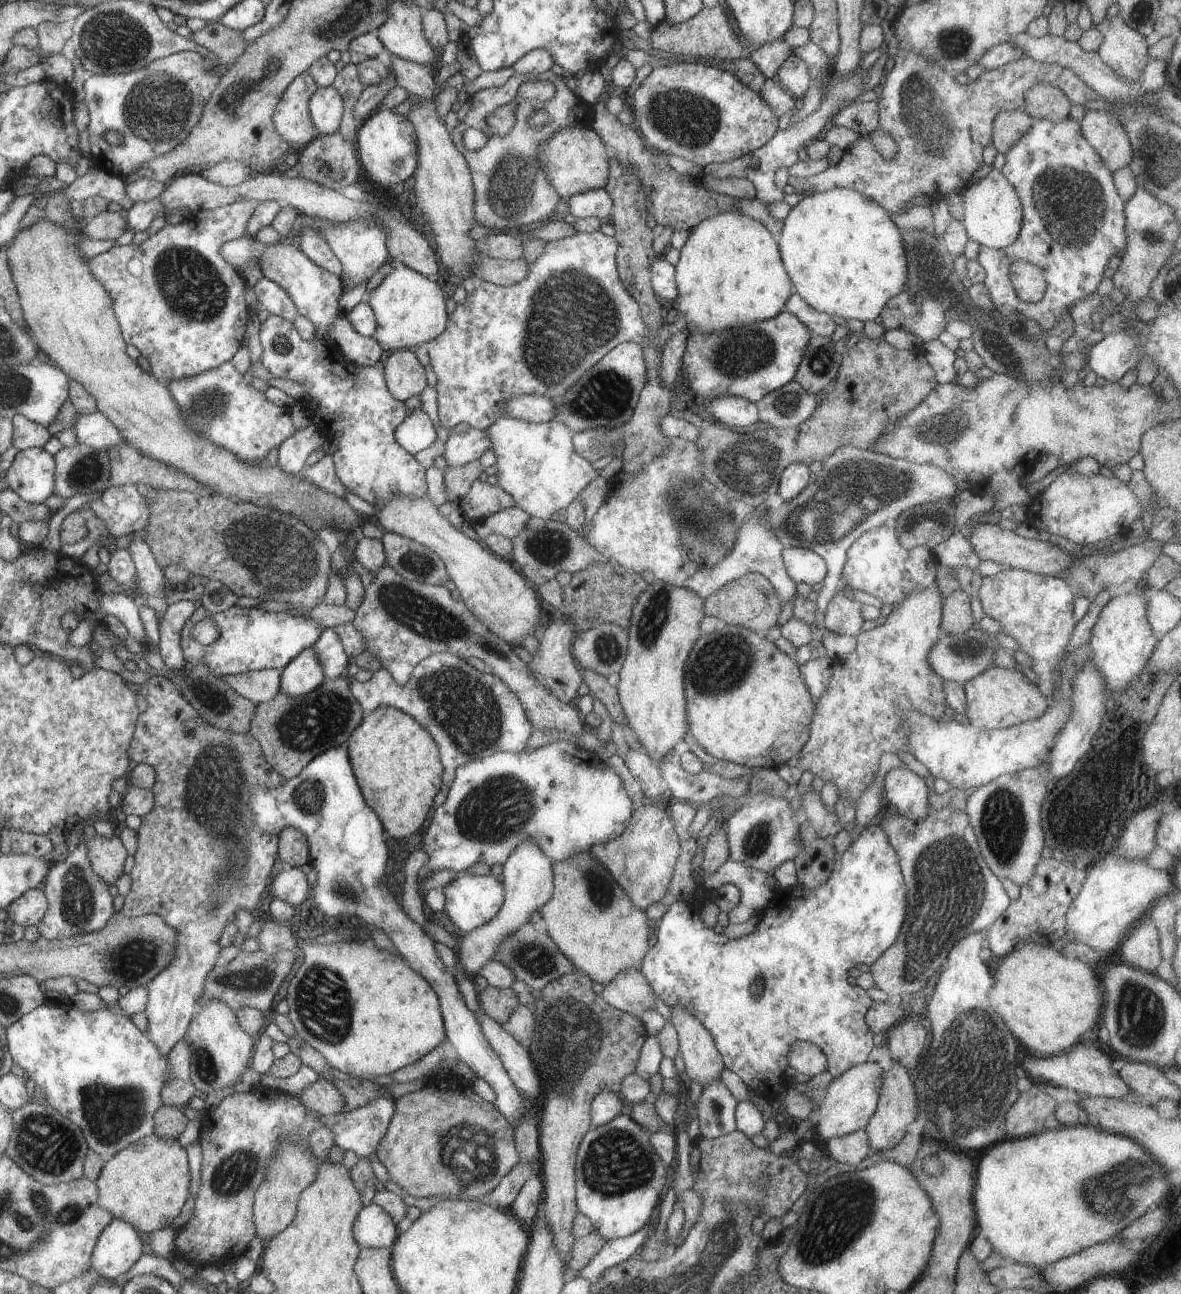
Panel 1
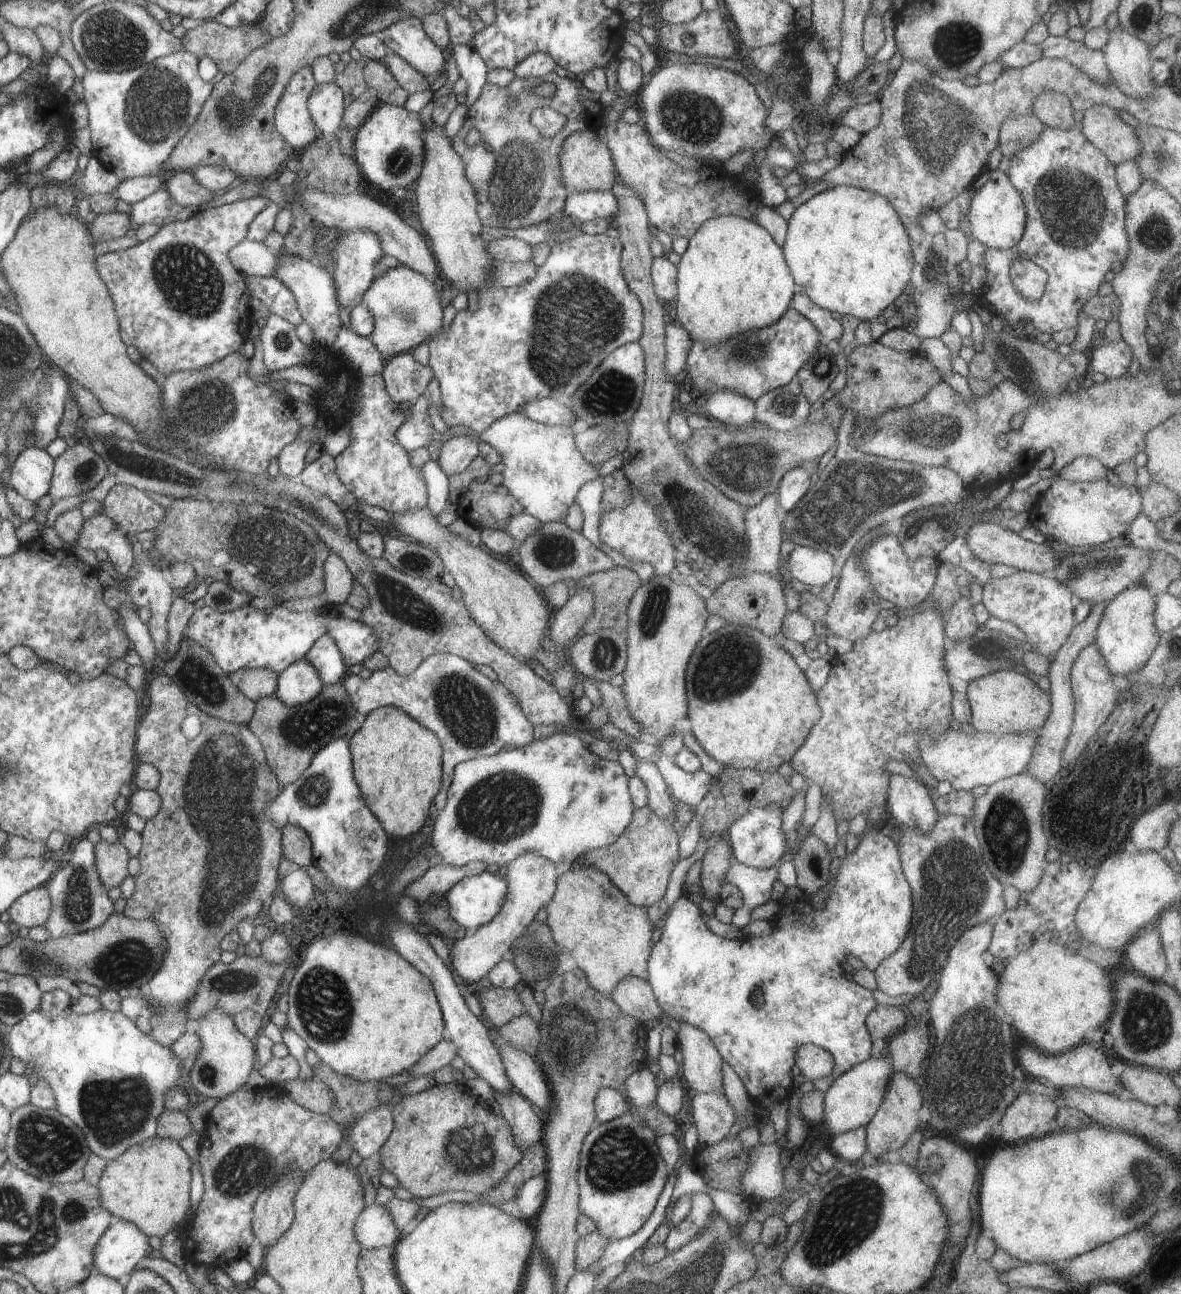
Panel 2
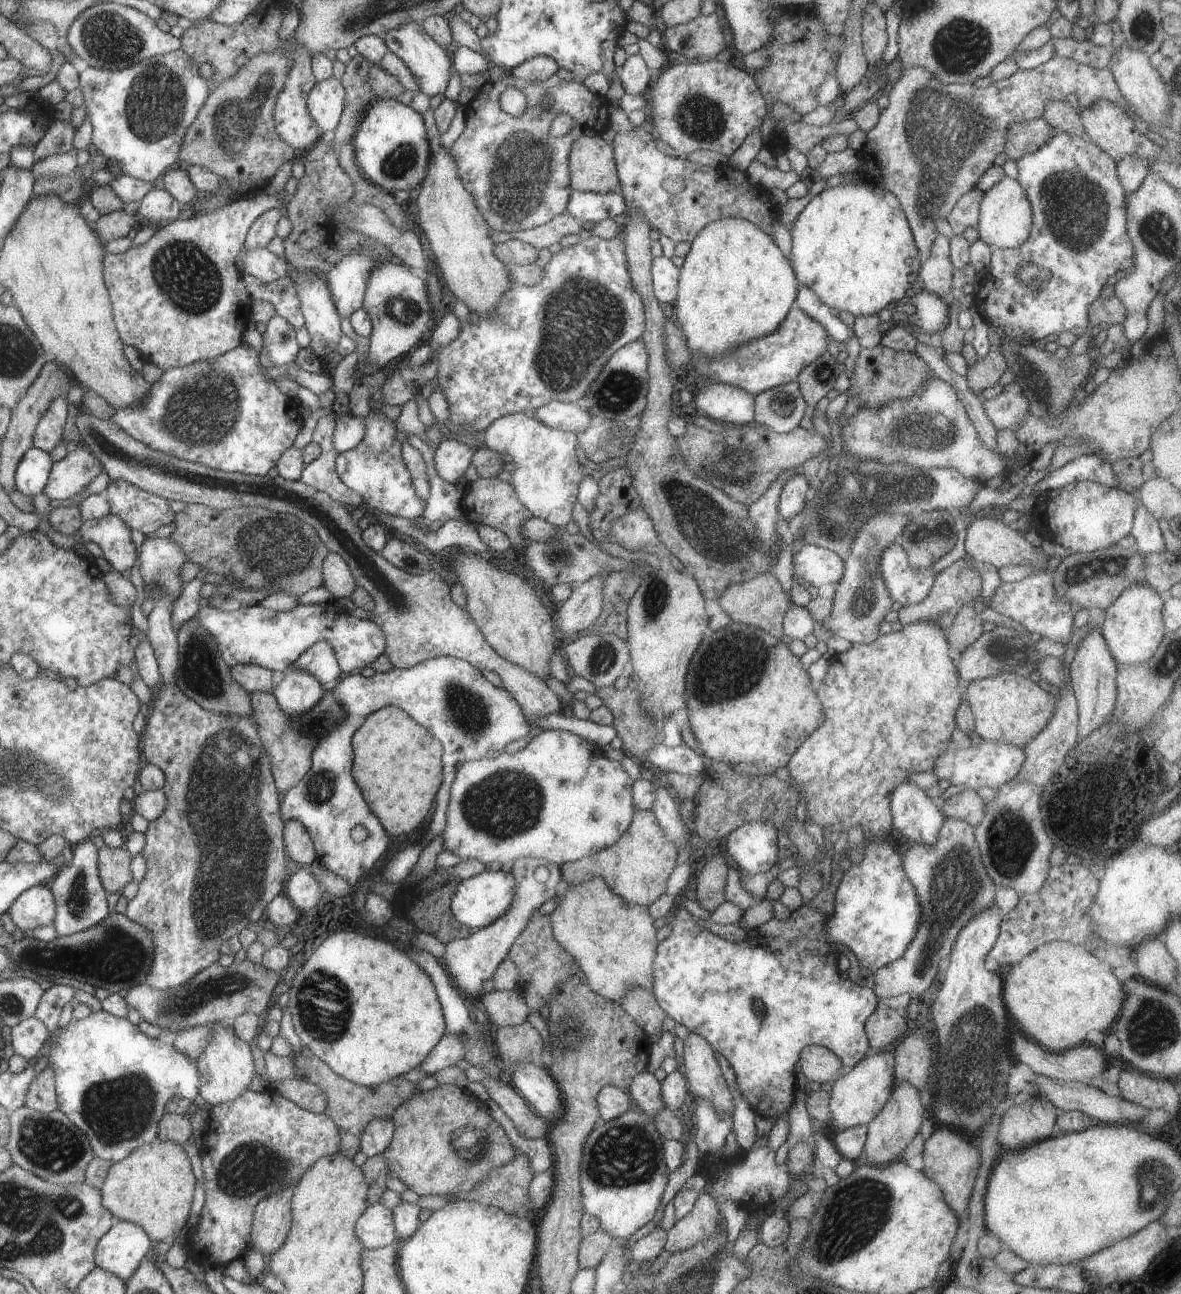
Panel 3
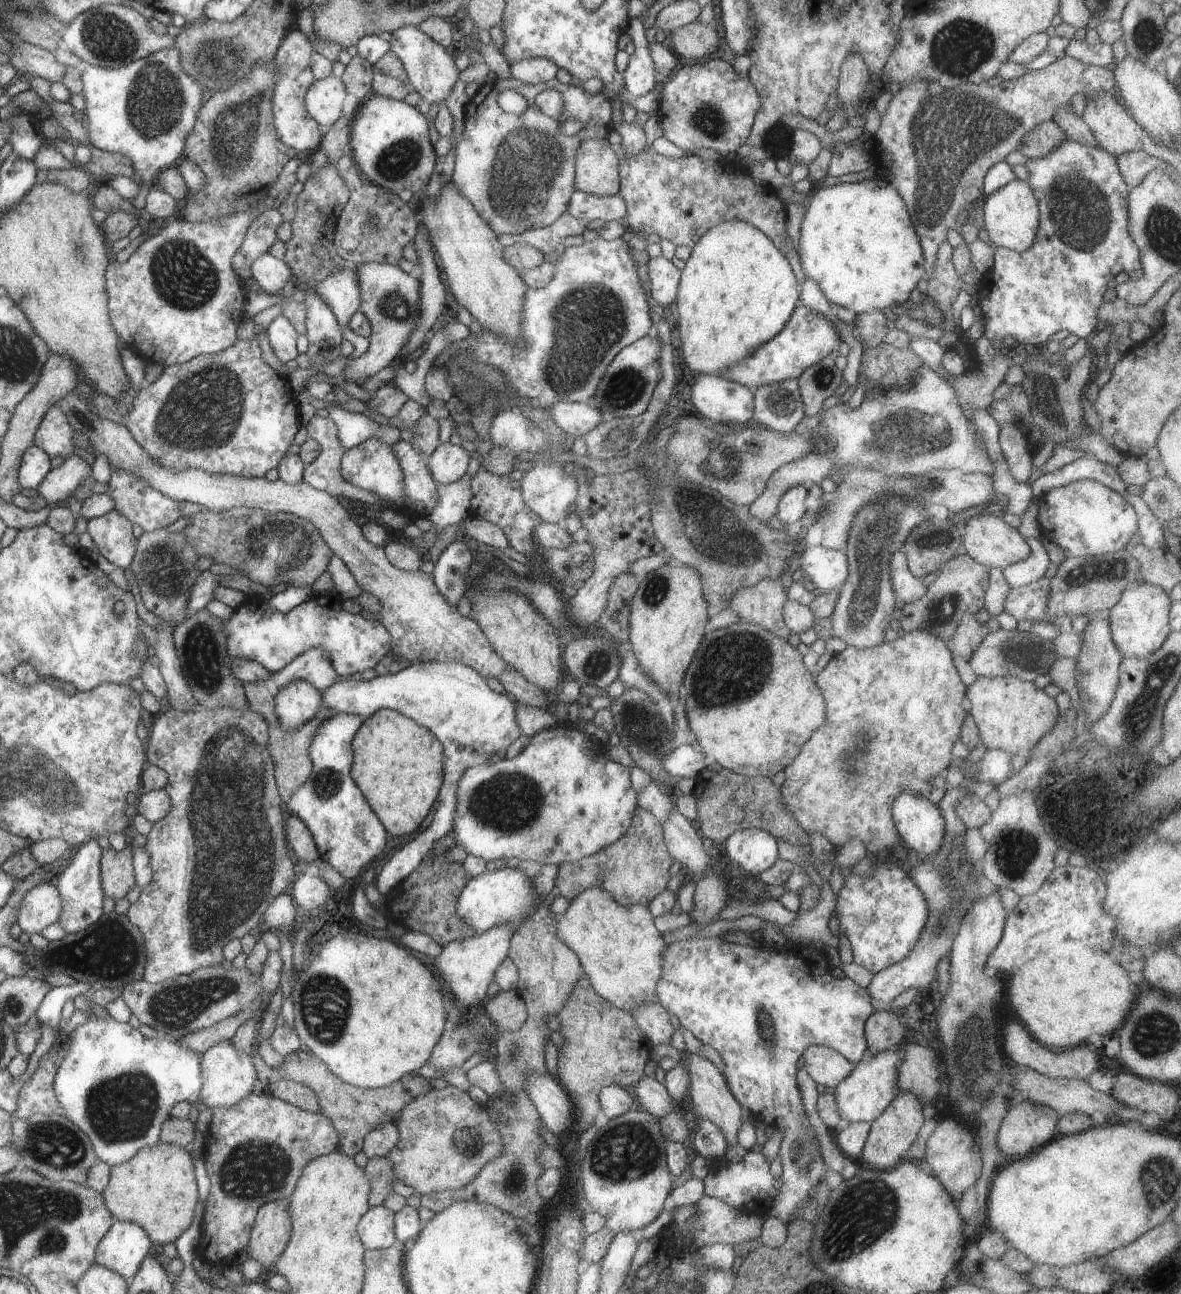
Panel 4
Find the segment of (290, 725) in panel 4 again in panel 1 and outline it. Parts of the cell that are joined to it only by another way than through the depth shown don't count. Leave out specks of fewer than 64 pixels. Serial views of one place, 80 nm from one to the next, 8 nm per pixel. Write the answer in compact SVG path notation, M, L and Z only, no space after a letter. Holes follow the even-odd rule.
M313 646L290 662L282 671L280 692L290 698L307 697L315 693L326 680L325 668Z

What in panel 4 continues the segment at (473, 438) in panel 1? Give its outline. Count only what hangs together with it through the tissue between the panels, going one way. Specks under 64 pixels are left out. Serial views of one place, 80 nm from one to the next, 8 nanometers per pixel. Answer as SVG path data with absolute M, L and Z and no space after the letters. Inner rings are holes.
M440 443L429 456L427 467L436 484L447 485L468 476L468 462L474 455L462 446Z

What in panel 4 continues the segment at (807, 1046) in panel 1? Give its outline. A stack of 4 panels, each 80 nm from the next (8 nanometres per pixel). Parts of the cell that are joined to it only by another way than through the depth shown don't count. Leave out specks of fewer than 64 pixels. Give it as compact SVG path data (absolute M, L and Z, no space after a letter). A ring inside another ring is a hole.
M810 1045L803 1052L804 1067L816 1084L835 1088L854 1069L856 1064L836 1050L822 1045Z

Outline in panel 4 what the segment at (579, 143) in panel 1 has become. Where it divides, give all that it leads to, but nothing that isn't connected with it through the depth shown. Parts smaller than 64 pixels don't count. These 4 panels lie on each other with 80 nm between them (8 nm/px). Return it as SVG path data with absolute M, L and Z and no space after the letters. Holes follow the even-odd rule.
M608 140L582 141L575 158L575 187L601 197L620 192L620 156Z

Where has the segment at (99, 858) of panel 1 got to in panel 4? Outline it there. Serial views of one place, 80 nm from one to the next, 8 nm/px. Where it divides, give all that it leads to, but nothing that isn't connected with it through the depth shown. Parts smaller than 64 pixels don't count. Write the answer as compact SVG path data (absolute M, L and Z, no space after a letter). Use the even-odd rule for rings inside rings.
M130 848L115 851L104 850L102 858L102 883L104 894L115 901L124 898L128 890L134 886L134 869L132 868Z

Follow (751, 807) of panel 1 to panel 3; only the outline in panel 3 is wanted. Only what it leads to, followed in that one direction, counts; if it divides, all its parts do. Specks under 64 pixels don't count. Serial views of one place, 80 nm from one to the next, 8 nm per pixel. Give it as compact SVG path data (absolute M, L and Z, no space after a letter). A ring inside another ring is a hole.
M764 820L745 823L733 831L722 843L723 852L729 854L738 864L738 868L752 874L761 874L772 868L778 859L778 828L772 822Z

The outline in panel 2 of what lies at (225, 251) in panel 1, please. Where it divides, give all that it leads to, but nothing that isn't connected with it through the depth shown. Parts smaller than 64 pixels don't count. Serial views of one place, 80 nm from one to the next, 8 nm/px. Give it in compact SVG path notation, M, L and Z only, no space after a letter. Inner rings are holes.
M244 238L243 242L232 246L231 261L243 272L254 277L272 277L278 266L276 253L262 242Z

